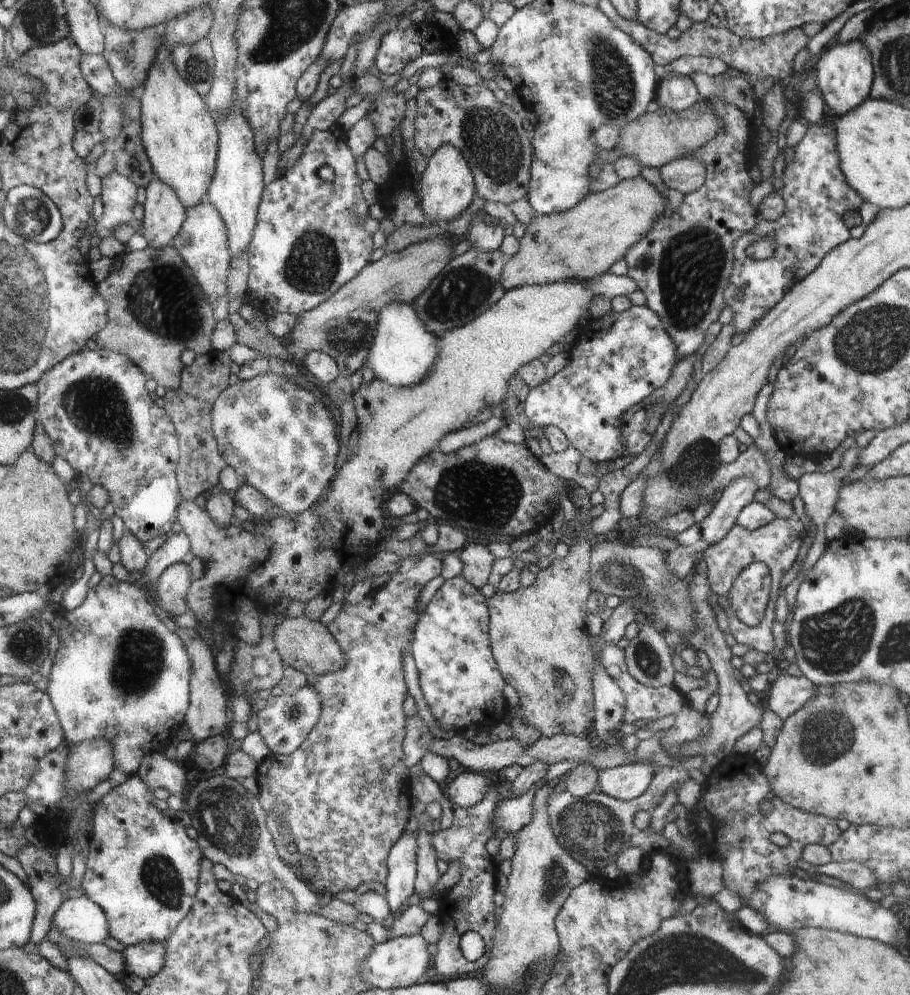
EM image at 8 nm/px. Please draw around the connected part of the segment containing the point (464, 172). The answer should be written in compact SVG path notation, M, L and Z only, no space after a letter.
M442 145L432 157L427 159L427 167L420 178L420 205L424 208L427 222L447 223L458 218L474 198L474 180L472 171L464 155L452 145Z

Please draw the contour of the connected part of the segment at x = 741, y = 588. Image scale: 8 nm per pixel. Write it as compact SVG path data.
M753 562L734 581L730 606L740 620L750 626L761 624L774 594L772 571L763 562Z

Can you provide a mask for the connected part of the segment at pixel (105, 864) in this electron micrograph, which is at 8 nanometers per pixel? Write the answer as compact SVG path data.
M129 775L127 780L111 788L93 806L93 834L88 841L86 872L81 879L84 895L90 898L106 916L108 934L125 947L150 941L163 942L173 937L180 923L192 912L196 902L198 872L202 860L201 848L196 840L190 840L178 822L172 822L154 806L154 794L150 786L138 776Z

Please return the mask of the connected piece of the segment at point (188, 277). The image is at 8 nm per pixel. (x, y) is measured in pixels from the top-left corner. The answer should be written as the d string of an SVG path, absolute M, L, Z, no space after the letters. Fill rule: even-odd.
M171 245L159 249L152 246L135 251L126 249L115 258L108 276L96 284L102 298L108 303L109 319L105 328L97 334L96 344L100 349L126 355L157 384L165 386L169 391L176 391L181 386L181 373L184 370L182 353L190 349L198 356L212 350L211 334L216 324L212 315L213 305L203 293L185 259Z

